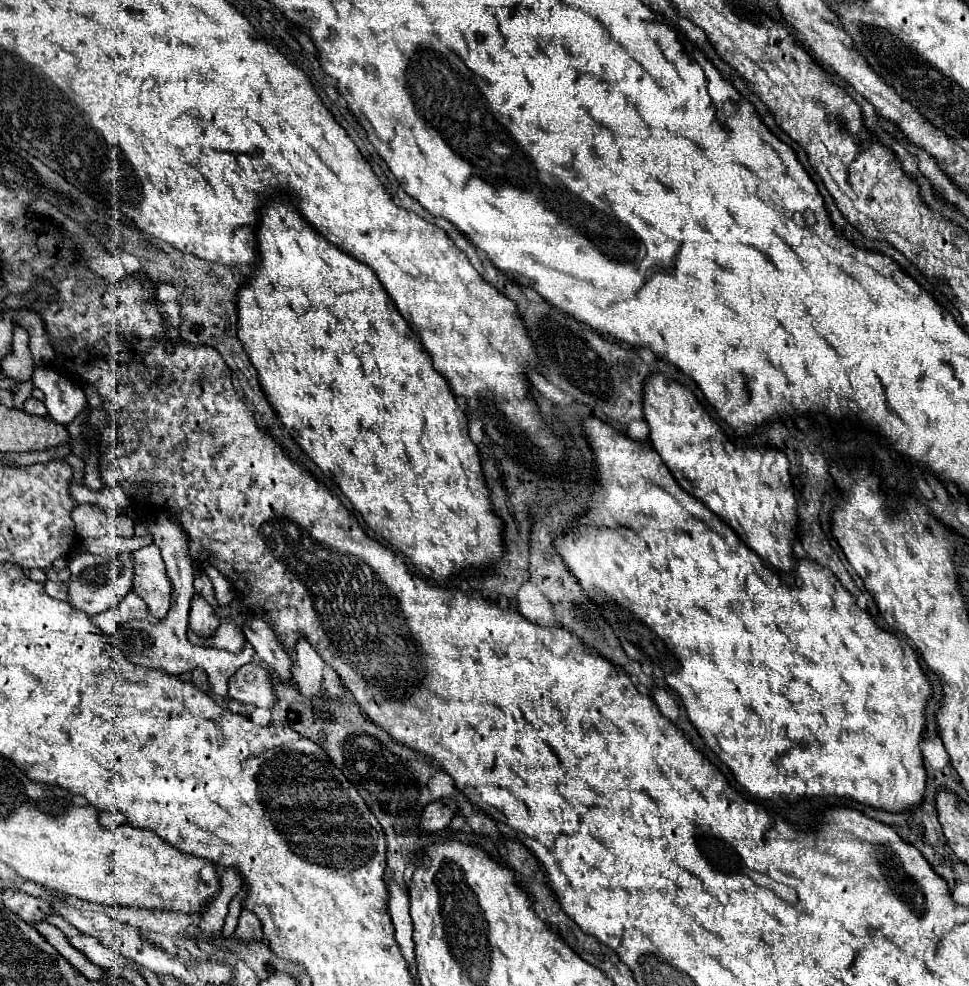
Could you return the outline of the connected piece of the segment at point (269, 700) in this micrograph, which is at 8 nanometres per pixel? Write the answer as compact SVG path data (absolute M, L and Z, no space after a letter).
M243 665L229 681L229 697L255 707L273 705L273 677L259 665Z

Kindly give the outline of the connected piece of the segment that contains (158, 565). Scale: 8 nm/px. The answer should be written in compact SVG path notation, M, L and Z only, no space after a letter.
M147 545L133 553L135 557L135 581L133 591L149 605L149 611L163 619L169 611L171 599L171 581L165 571L165 563L157 545Z

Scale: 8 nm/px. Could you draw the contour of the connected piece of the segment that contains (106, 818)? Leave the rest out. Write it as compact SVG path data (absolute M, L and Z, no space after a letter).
M101 811L99 821L105 827L119 827L119 825L125 823L125 817L119 811Z

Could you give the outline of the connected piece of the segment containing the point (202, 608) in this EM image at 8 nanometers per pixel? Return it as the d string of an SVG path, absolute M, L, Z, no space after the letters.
M195 595L189 611L189 627L197 635L207 637L207 635L213 635L219 625L221 625L221 619L217 617L215 609L201 595Z

